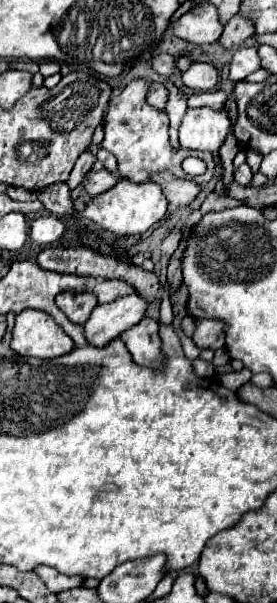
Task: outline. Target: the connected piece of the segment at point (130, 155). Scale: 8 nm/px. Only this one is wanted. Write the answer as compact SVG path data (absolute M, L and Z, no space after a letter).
M134 79L130 81L120 95L110 99L108 111L104 115L104 141L102 147L112 153L118 161L118 173L122 179L130 179L134 183L146 183L152 179L152 175L160 173L160 171L170 171L174 177L178 179L186 179L186 173L182 171L182 161L188 155L200 157L206 161L208 169L204 175L200 177L190 177L192 181L196 181L198 185L206 185L212 175L214 175L214 159L210 153L202 153L202 151L186 151L186 149L174 149L170 145L170 121L168 115L164 111L158 111L154 107L150 107L146 103L146 95L148 95L148 87L150 81L148 79Z

